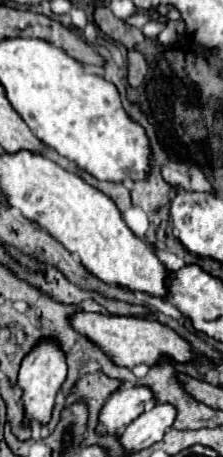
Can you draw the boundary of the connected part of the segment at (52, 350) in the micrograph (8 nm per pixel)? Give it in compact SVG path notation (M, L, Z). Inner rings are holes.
M39 342L39 346L35 346L21 362L21 370L19 370L19 378L17 378L17 386L23 390L21 400L23 400L23 420L25 422L39 422L41 426L47 424L51 420L51 412L53 412L53 404L55 404L55 396L61 388L61 384L65 382L67 376L67 364L63 360L63 352L59 352L57 344L51 342Z

